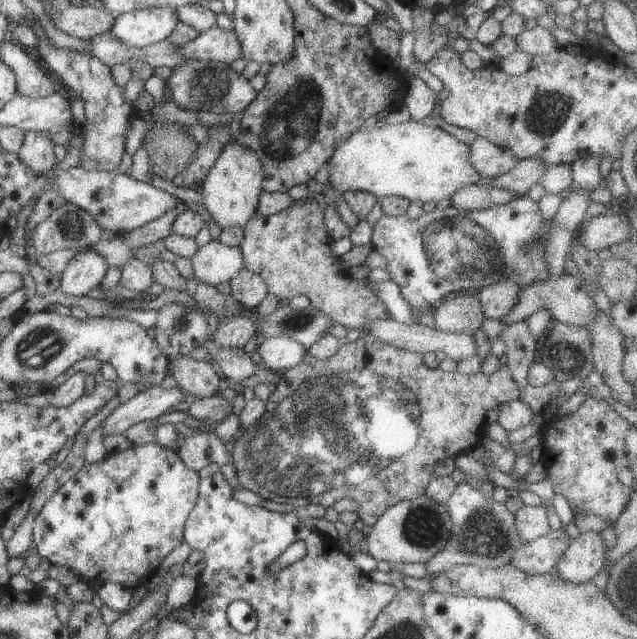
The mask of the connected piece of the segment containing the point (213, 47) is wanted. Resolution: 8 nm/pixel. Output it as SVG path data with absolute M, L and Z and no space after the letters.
M213 25L179 48L187 59L217 61L230 65L234 60L242 58L241 47L233 31Z

